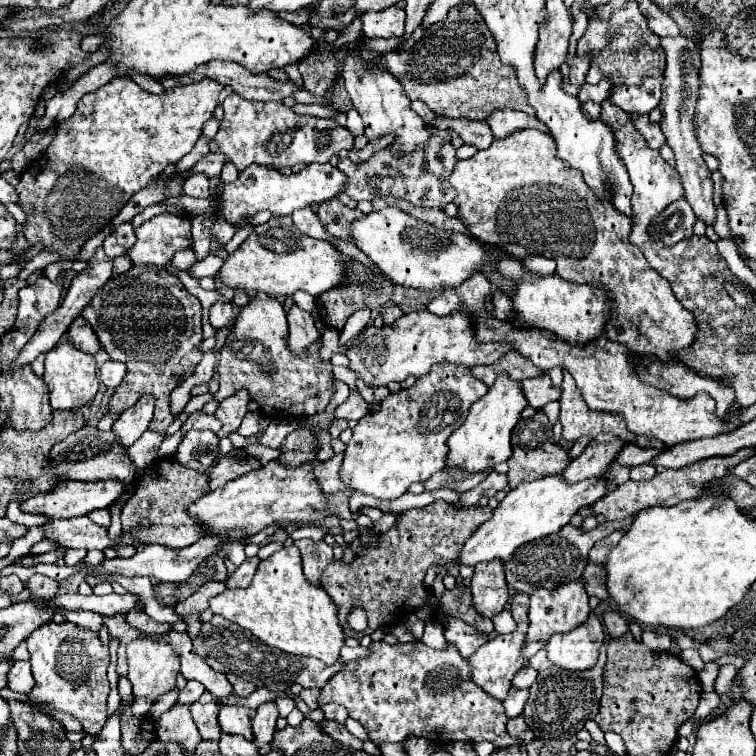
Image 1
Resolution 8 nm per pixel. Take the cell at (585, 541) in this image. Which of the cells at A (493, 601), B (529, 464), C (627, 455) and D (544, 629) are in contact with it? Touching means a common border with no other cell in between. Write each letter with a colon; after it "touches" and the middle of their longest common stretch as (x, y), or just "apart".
A: touches (505, 577)
B: apart
C: apart
D: touches (554, 588)

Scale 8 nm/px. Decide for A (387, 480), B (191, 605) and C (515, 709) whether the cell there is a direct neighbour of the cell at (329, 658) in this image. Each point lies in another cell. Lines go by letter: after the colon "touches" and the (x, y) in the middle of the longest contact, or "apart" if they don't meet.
A: apart
B: touches (215, 597)
C: apart

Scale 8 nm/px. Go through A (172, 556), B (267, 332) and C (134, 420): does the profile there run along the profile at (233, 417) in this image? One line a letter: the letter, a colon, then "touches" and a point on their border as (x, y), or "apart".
A: apart
B: touches (236, 392)
C: apart

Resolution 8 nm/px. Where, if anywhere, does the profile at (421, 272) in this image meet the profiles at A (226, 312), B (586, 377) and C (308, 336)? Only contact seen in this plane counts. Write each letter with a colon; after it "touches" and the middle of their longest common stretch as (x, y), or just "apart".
A: apart
B: touches (460, 283)
C: apart

